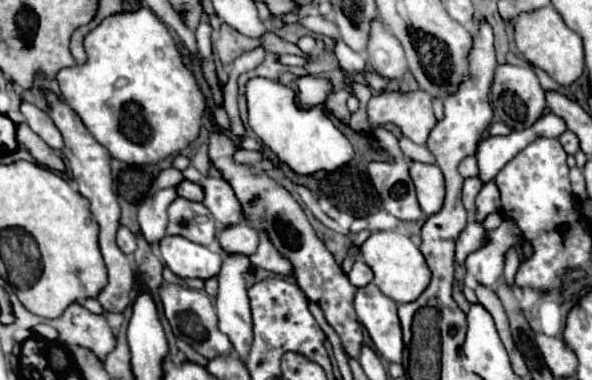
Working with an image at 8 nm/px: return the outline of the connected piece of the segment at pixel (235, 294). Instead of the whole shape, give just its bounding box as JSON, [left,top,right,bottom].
[215,250,253,360]

